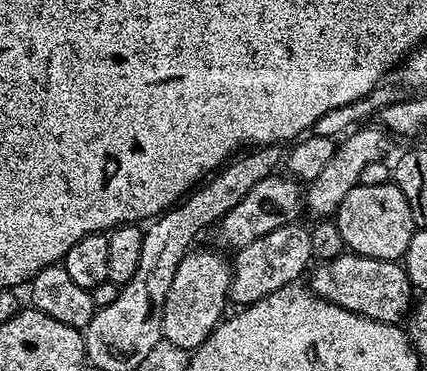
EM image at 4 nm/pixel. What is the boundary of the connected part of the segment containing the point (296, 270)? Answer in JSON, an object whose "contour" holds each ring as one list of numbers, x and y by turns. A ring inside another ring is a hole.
{"contour":[[291,224,276,228,276,232,268,232,268,236,252,240,252,244,248,244,233,255,229,301,239,302,237,305,245,308,254,302,264,300,264,296,297,283,301,279,298,277,302,273,305,275,314,261,312,236,305,225,302,227,302,224]]}

